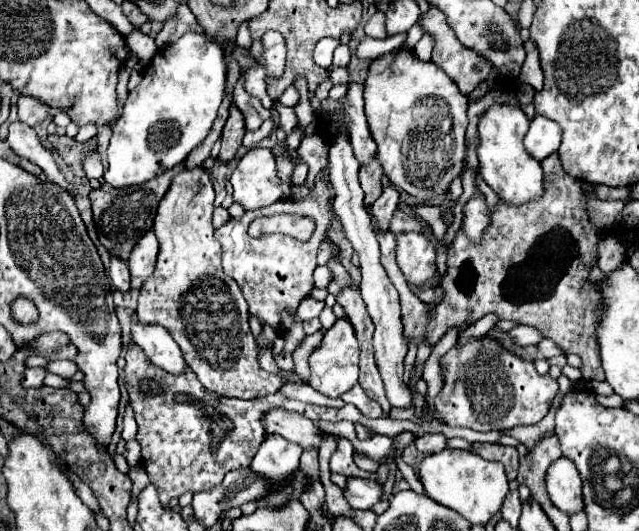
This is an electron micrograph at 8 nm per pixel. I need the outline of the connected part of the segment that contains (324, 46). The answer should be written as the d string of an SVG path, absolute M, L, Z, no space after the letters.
M323 37L315 46L313 59L319 67L329 69L331 67L331 59L333 59L333 51L339 45L339 39L331 39L331 37Z

